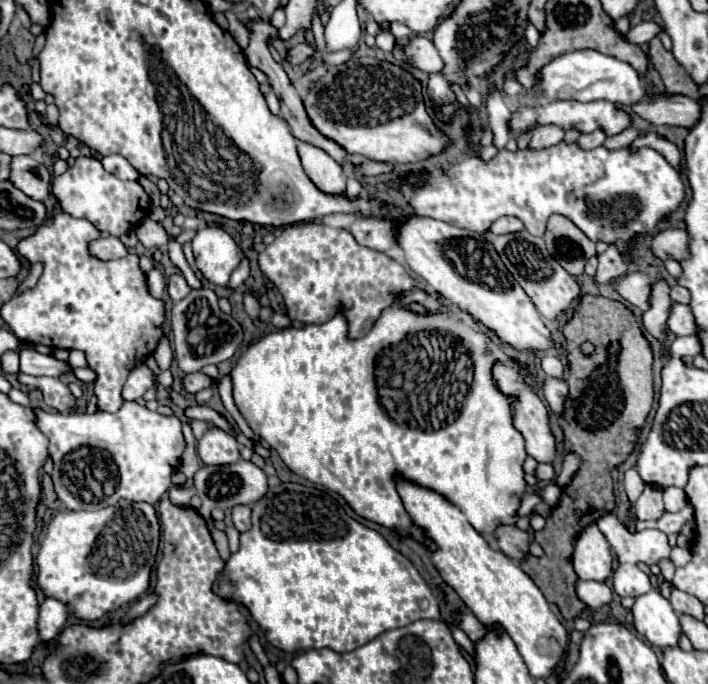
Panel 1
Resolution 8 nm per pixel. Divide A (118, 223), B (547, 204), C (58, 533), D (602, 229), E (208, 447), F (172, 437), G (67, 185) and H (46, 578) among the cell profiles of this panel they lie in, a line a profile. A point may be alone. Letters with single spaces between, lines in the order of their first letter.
A G
B D
C H
E
F

